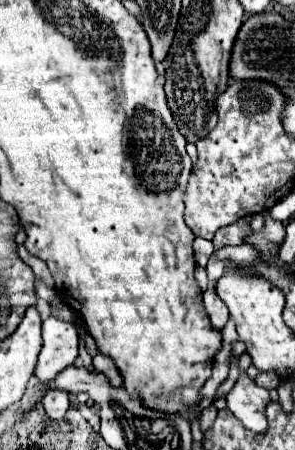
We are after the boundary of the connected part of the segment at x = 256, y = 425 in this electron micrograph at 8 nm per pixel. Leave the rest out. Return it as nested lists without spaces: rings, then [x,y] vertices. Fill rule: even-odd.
[[[240,369],[240,377],[226,395],[228,409],[234,413],[234,417],[250,431],[254,433],[264,433],[266,431],[266,401],[270,401],[268,389],[258,387],[246,371]]]

